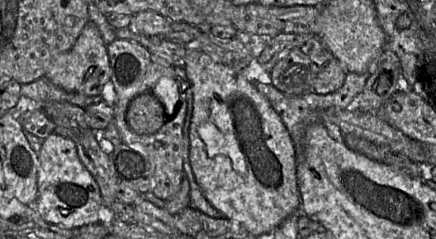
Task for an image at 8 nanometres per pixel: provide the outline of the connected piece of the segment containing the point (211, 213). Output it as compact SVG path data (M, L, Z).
M193 102L190 108L187 106L187 114L184 122L183 128L183 165L184 165L184 172L187 176L189 185L190 185L190 207L193 207L202 213L205 213L207 216L211 218L225 218L223 214L218 211L214 206L210 204L210 202L204 196L201 188L199 187L198 183L196 182L190 159L189 159L189 127L192 118L193 112Z

